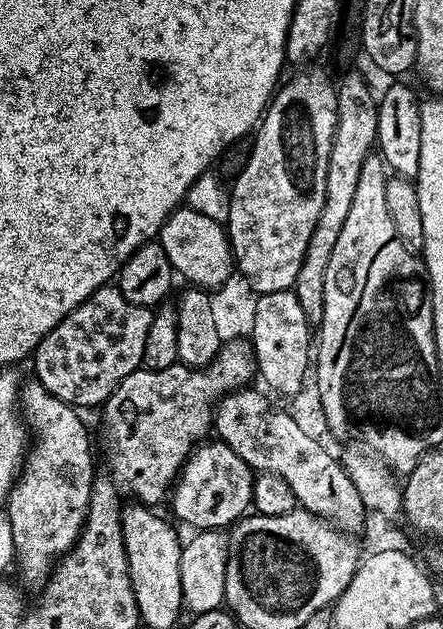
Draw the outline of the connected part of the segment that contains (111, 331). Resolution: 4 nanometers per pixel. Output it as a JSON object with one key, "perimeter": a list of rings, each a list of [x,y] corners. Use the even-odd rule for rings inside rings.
{"perimeter":[[[118,286],[98,287],[36,345],[34,378],[70,407],[102,408],[120,381],[140,370],[152,314],[150,307],[130,304]]]}

